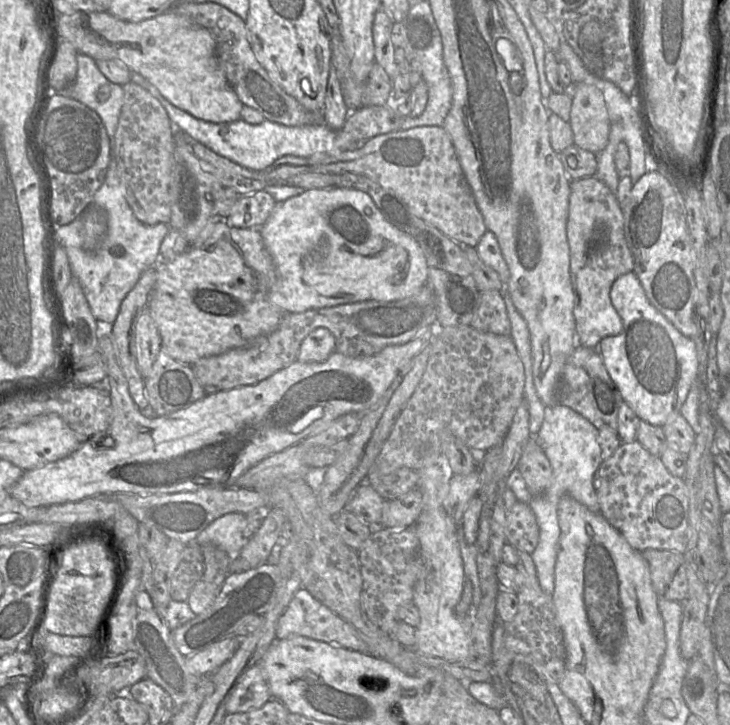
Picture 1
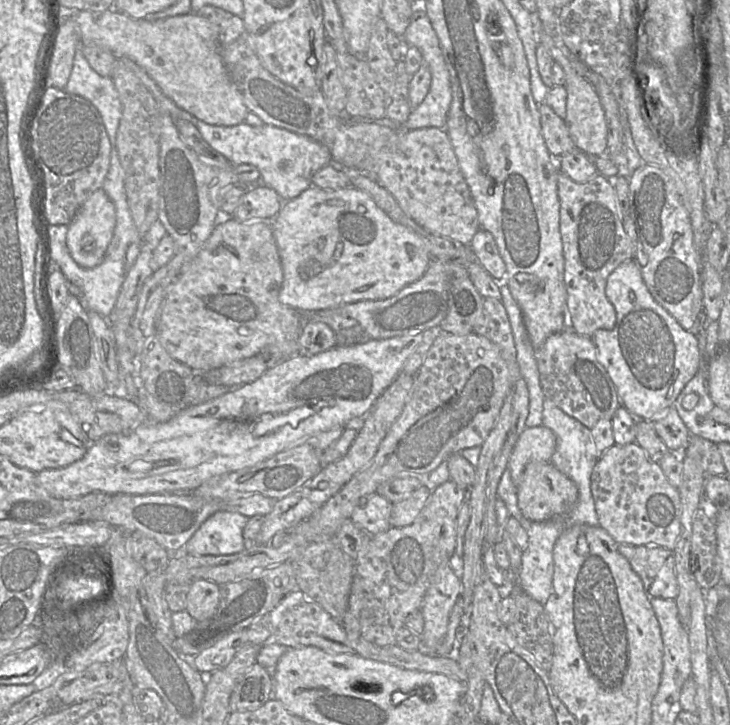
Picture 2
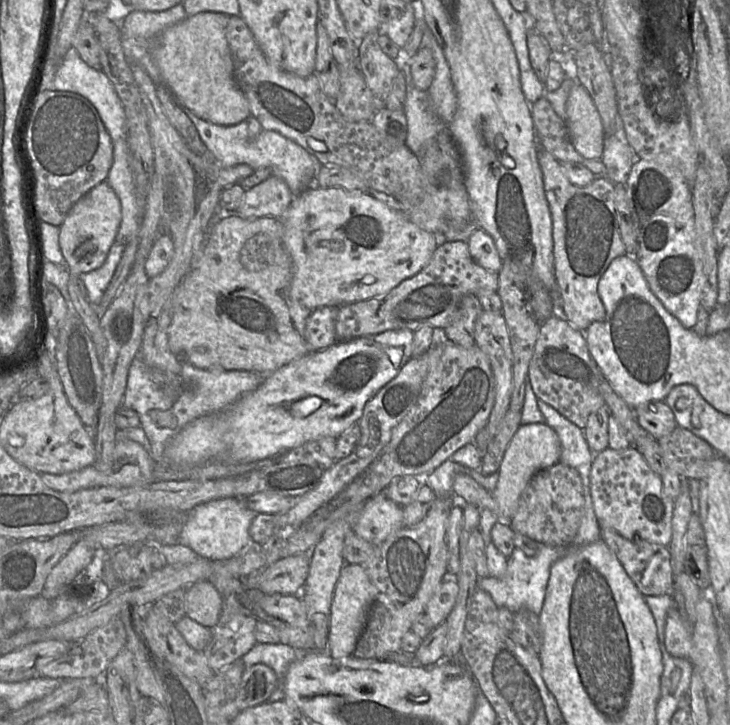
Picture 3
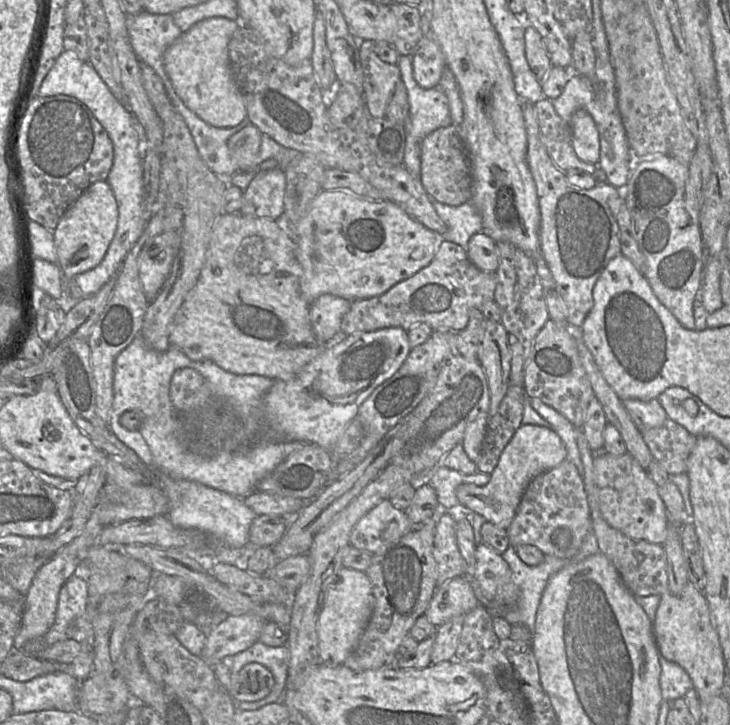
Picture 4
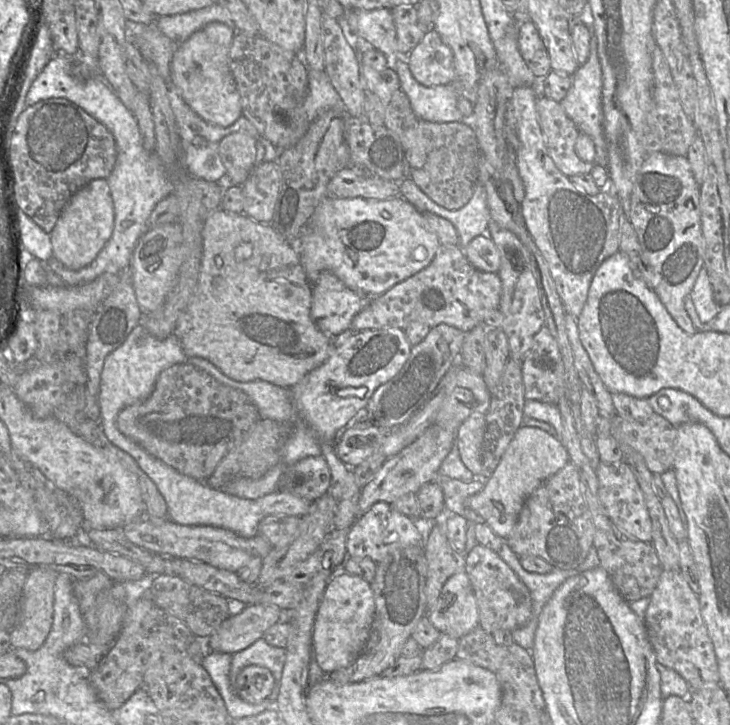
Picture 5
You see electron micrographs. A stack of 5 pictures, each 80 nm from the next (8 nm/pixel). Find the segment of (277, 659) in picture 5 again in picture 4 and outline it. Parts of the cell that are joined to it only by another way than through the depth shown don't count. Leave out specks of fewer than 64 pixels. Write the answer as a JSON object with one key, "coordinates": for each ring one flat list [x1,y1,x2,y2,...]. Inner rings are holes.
{"coordinates":[[261,641,255,642,248,649,225,658,231,676,237,675,249,663,259,663,273,674,275,684,269,695,265,697,265,705,280,702,287,686,290,651,287,645,271,647]]}

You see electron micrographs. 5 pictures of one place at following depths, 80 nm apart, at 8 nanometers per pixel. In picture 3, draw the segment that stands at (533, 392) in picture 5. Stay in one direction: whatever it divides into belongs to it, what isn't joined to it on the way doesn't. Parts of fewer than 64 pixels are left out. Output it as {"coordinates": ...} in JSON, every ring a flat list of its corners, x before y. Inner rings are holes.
{"coordinates":[[555,308,555,315,541,323,528,368,528,379,538,399,549,404,582,430,589,415,606,406,599,391,602,374,589,352,584,332,563,318,558,308]]}

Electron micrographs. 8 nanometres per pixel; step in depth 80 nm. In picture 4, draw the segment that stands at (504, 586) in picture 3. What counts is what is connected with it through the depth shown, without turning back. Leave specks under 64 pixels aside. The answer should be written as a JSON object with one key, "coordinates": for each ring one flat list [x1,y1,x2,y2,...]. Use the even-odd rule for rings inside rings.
{"coordinates":[[511,545,501,555,512,572,514,583,519,588,516,605,508,608,503,617,511,625,522,622,523,625,530,627,532,632,534,618,537,617,537,610,549,579,572,561,545,556,539,565,528,566,518,556,517,548]]}

